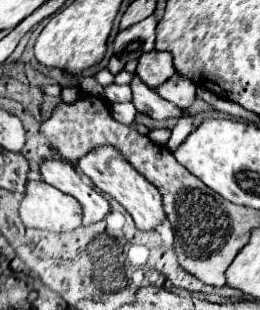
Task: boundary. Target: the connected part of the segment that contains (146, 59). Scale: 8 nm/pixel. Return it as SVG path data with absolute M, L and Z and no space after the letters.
M151 51L151 53L143 55L137 65L137 75L147 87L157 89L159 85L163 85L165 81L169 81L175 75L171 55L163 53L163 51Z

